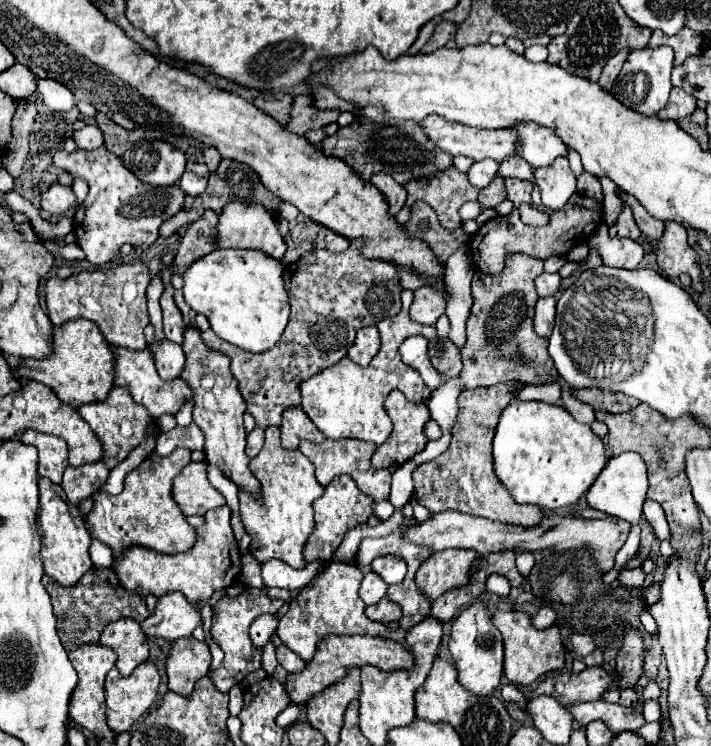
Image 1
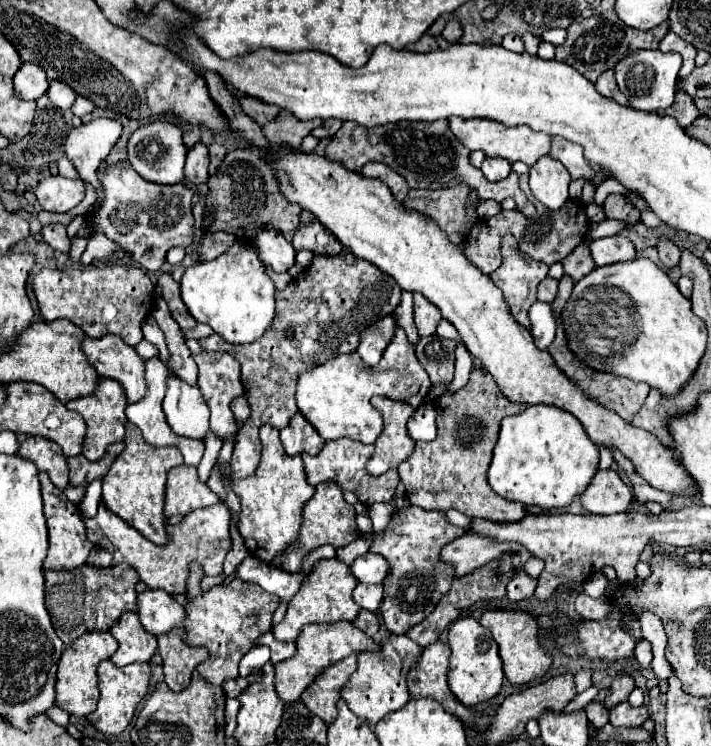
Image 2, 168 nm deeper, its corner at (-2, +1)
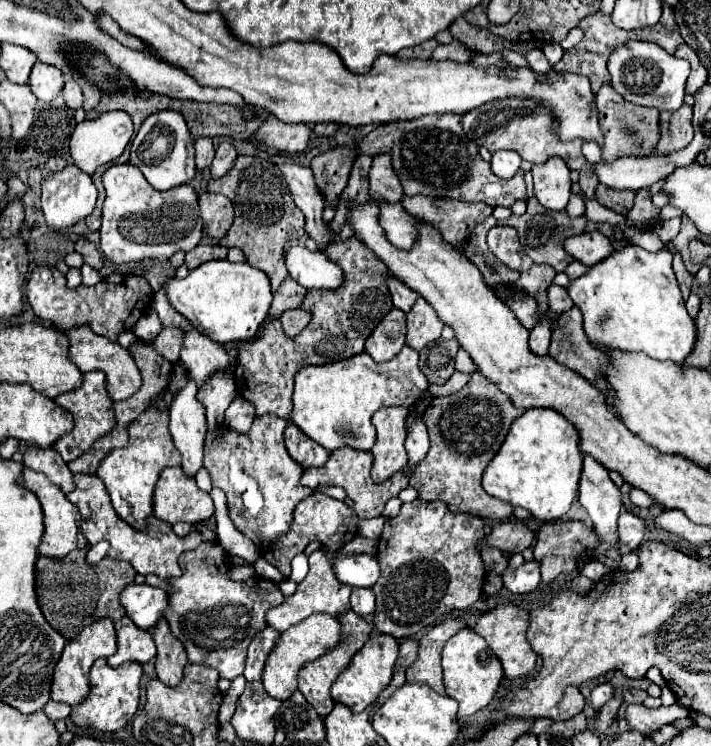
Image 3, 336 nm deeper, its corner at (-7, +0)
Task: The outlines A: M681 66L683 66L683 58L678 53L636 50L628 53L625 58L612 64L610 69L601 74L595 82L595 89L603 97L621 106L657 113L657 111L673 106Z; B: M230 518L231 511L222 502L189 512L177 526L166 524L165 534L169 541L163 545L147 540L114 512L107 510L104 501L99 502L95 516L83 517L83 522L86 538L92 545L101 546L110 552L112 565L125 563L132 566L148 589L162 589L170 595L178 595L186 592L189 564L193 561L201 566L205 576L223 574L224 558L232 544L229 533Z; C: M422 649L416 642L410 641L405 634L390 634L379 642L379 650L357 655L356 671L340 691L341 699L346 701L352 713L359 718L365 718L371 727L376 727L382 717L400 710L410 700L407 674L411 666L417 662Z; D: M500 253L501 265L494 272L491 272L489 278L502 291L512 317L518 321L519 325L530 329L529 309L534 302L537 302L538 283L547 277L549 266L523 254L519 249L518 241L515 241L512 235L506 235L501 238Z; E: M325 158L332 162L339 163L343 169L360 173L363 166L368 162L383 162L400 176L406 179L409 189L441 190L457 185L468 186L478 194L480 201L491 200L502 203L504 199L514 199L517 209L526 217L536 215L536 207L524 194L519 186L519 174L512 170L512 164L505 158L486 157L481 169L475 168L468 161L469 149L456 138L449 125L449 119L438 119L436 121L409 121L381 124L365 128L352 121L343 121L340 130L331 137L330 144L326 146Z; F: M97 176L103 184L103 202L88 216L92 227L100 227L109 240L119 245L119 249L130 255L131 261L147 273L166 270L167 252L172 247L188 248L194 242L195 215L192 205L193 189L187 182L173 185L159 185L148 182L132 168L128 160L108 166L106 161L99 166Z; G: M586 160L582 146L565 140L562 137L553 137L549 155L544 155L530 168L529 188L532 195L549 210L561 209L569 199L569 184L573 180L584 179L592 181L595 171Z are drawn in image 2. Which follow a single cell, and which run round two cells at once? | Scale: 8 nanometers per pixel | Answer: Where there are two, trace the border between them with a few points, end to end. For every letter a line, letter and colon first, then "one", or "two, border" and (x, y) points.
A: two, border (611, 67), (614, 73), (615, 84), (628, 98), (631, 106)
B: one
C: one
D: one
E: two, border (481, 168), (483, 175), (490, 181), (502, 179), (512, 170)
F: one
G: two, border (549, 155), (563, 166), (572, 180)

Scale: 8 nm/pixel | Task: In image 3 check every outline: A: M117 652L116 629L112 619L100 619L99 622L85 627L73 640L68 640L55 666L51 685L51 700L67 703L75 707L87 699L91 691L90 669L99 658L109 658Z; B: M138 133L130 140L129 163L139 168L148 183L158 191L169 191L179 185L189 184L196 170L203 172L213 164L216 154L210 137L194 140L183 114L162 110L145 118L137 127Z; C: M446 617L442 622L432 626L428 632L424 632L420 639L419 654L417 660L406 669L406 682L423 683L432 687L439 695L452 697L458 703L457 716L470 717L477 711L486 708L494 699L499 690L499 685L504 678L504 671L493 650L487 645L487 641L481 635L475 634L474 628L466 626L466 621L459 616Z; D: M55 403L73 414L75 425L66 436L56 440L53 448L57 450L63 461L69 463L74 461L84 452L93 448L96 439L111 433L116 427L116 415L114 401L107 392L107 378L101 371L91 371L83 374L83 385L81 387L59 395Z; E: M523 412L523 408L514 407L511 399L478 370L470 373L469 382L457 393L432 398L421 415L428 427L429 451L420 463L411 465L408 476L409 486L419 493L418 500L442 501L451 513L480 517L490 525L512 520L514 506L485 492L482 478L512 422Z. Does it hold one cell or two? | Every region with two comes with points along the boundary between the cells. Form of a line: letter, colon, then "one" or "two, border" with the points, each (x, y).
A: one
B: two, border (194, 140), (193, 158), (196, 169)
C: two, border (465, 626), (444, 645), (441, 651), (442, 680), (448, 695)
D: one
E: one

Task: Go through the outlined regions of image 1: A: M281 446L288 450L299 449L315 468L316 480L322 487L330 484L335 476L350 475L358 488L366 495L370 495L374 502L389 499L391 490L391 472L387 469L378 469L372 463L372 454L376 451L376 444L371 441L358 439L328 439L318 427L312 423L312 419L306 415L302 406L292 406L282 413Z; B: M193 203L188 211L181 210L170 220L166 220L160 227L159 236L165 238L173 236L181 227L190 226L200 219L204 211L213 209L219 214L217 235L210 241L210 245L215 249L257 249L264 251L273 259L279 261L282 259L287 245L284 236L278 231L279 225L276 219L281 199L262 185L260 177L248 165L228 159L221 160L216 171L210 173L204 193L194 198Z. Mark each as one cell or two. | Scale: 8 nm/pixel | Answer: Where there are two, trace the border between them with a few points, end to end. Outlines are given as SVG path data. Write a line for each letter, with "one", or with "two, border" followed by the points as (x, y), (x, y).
A: two, border (326, 438), (318, 443), (304, 439), (297, 448)
B: two, border (219, 214), (221, 208), (230, 199), (260, 203), (275, 217)

